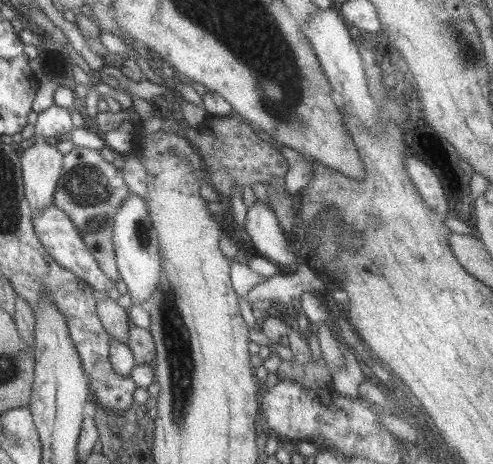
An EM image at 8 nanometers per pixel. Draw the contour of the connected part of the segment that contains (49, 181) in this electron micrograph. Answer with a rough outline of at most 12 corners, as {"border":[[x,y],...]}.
{"border":[[49,142],[20,152],[32,213],[54,205],[63,154]]}

